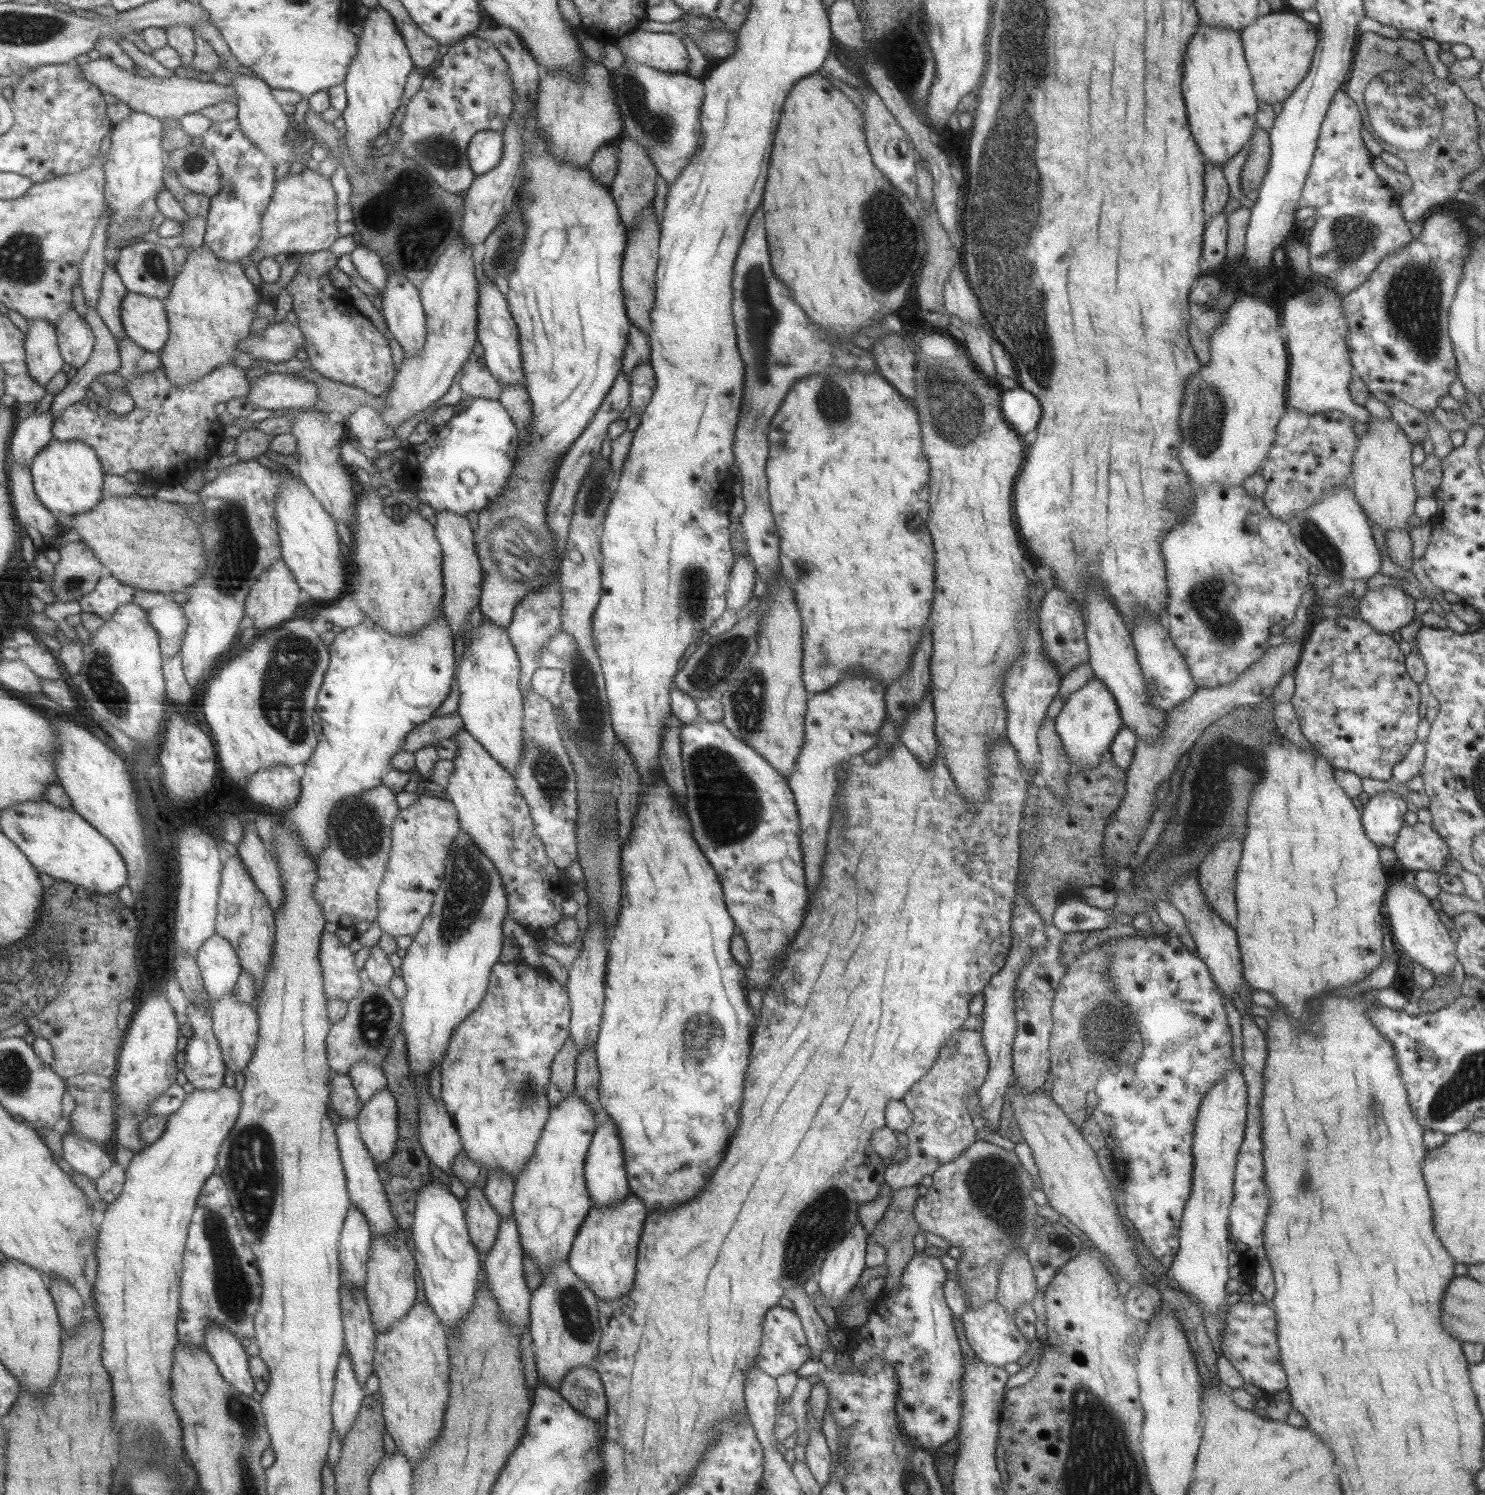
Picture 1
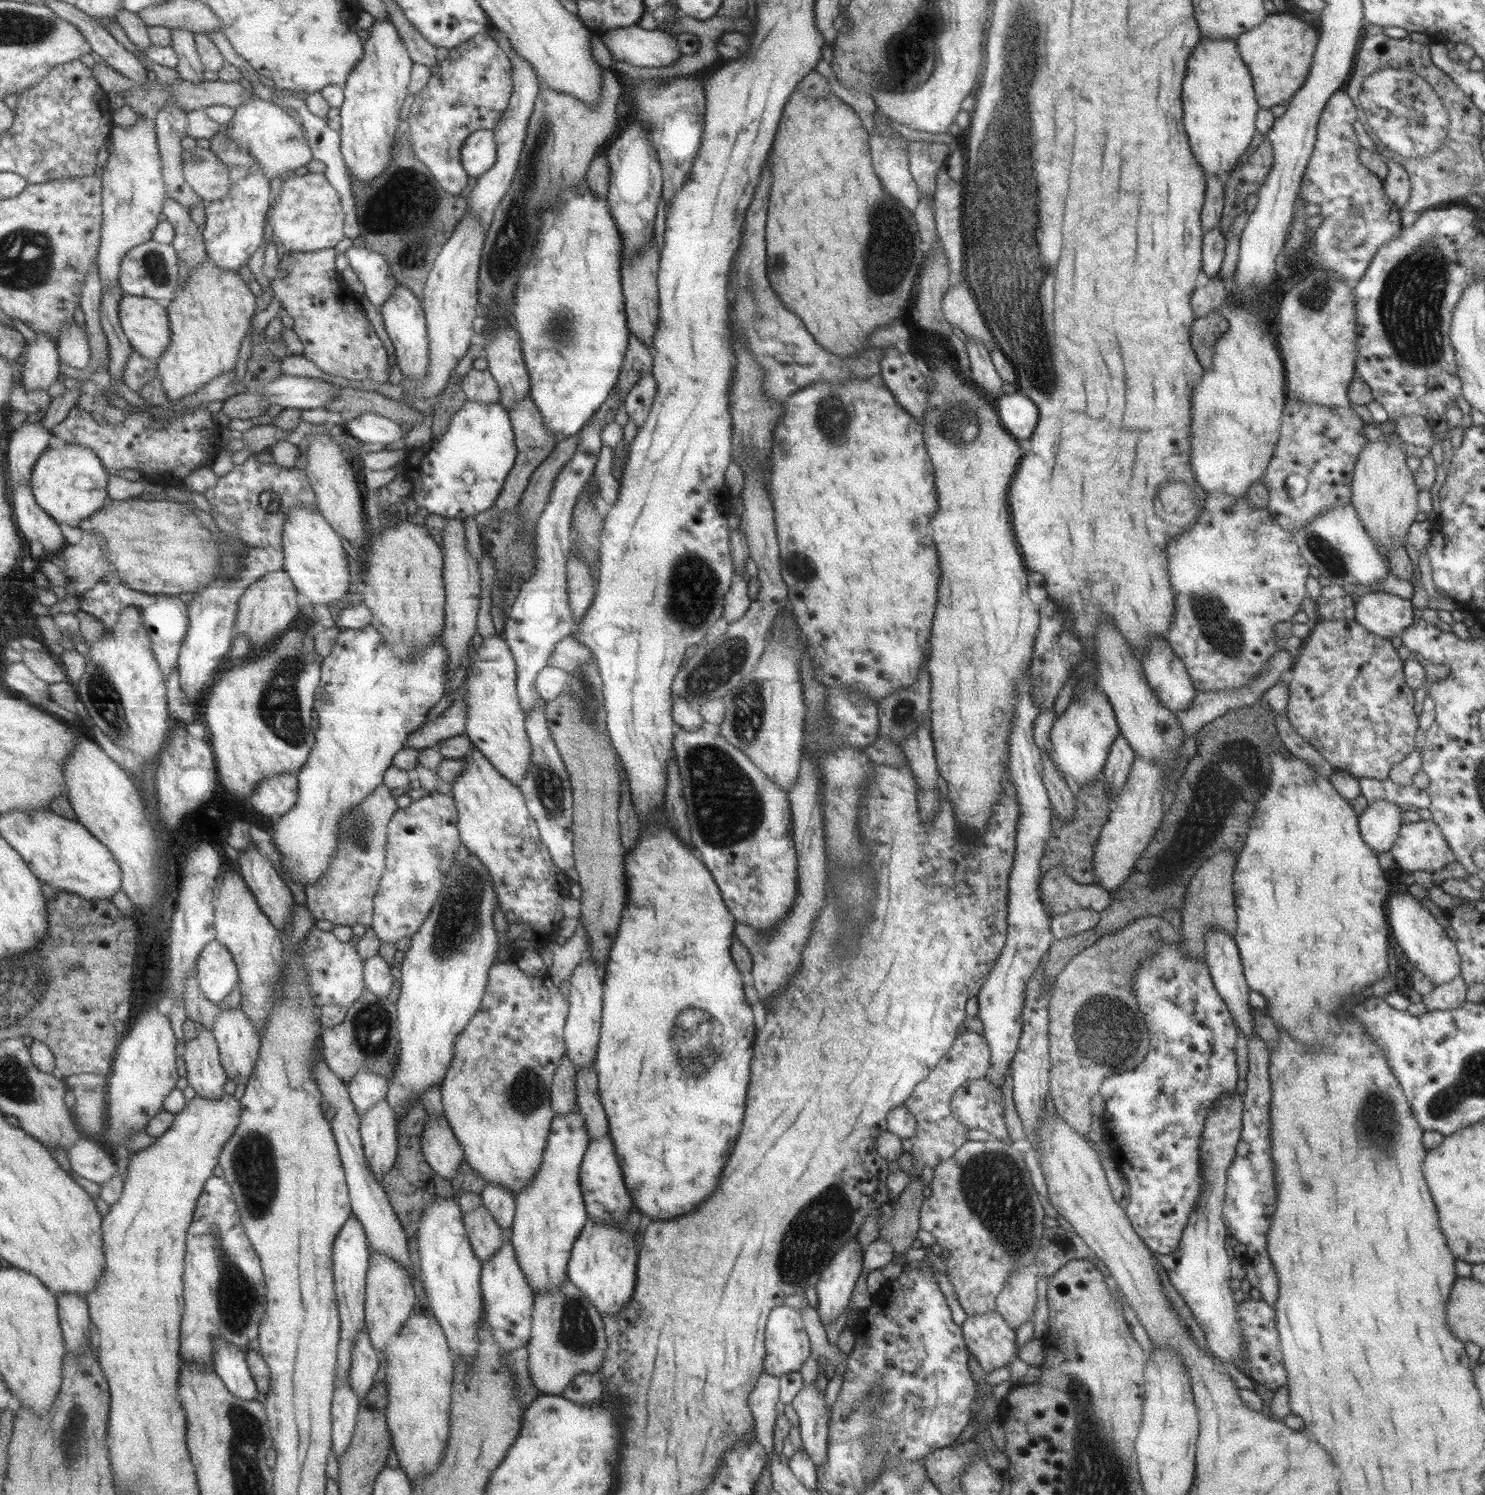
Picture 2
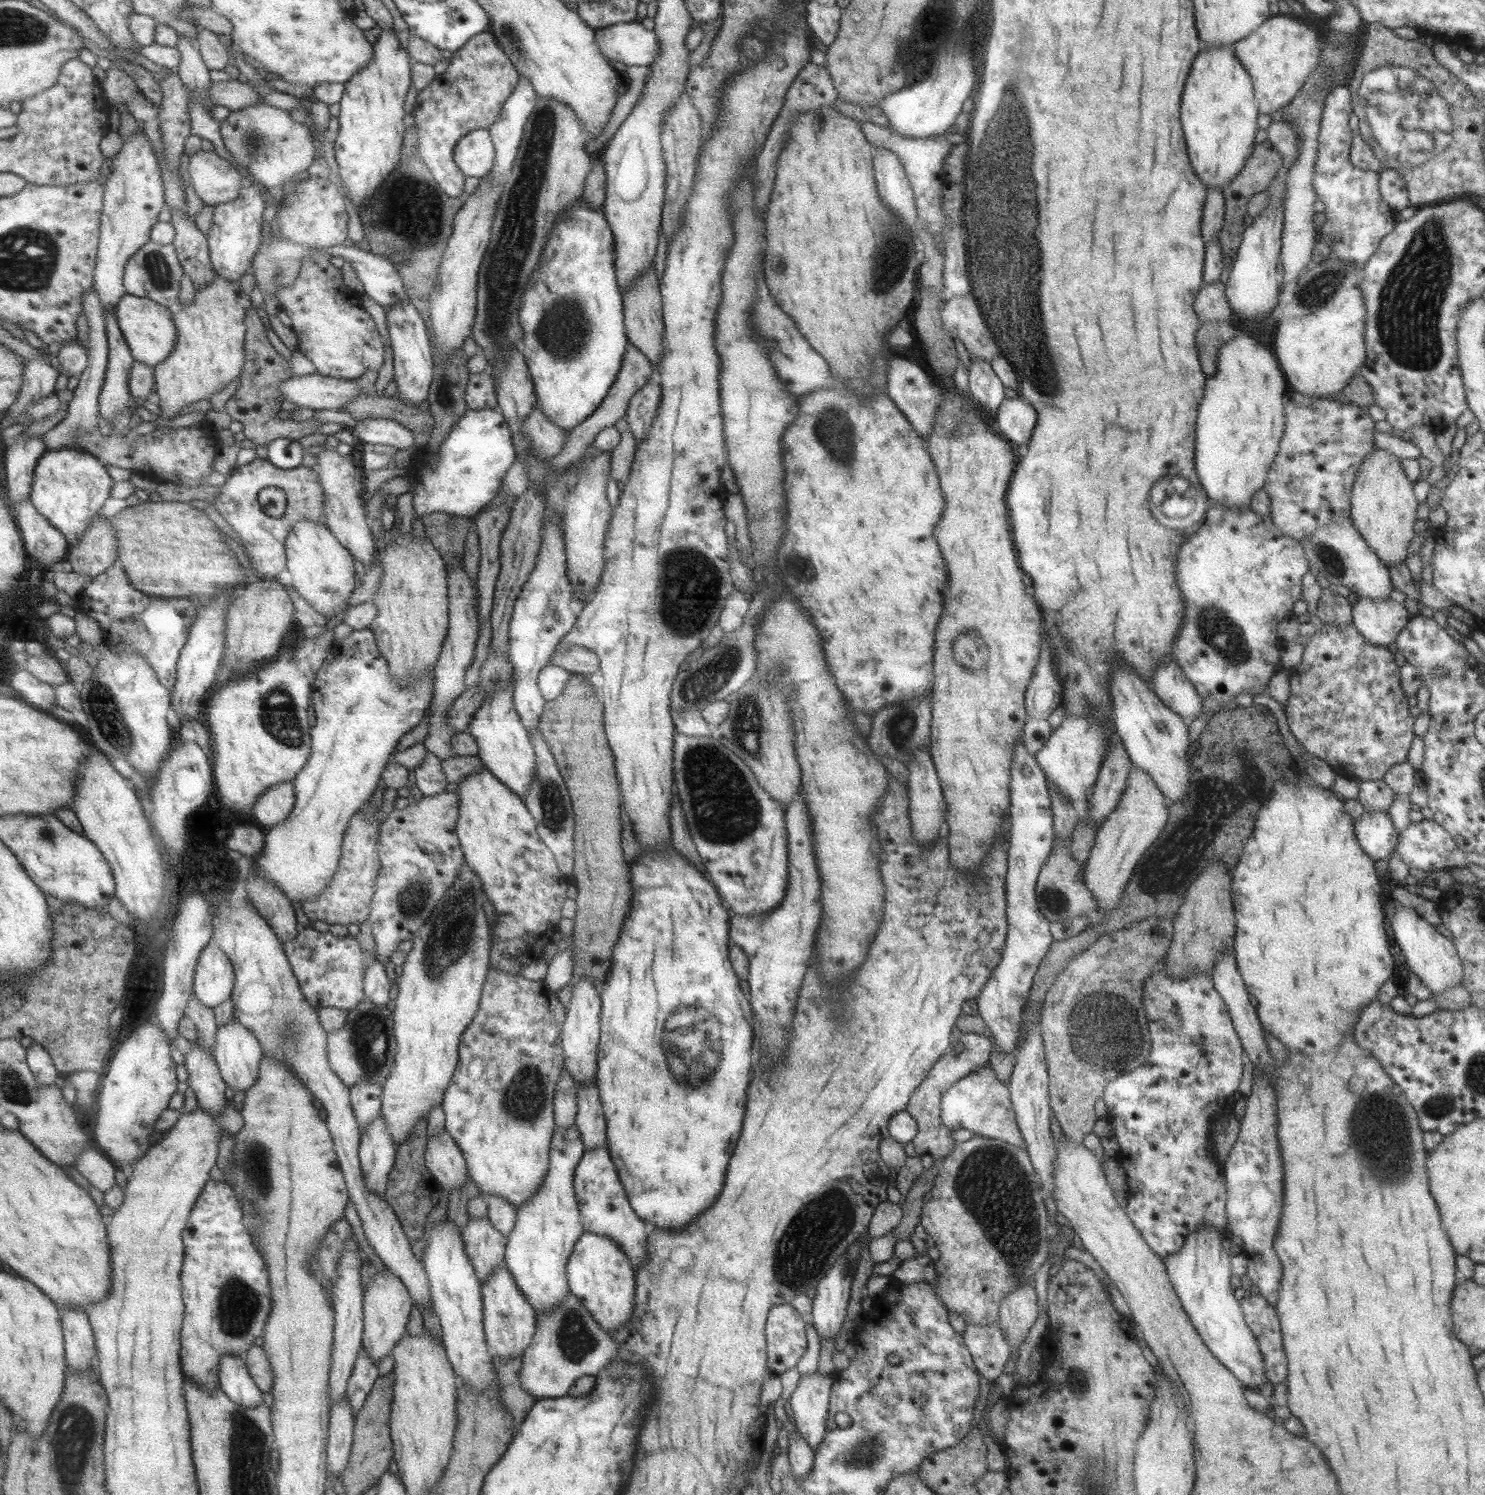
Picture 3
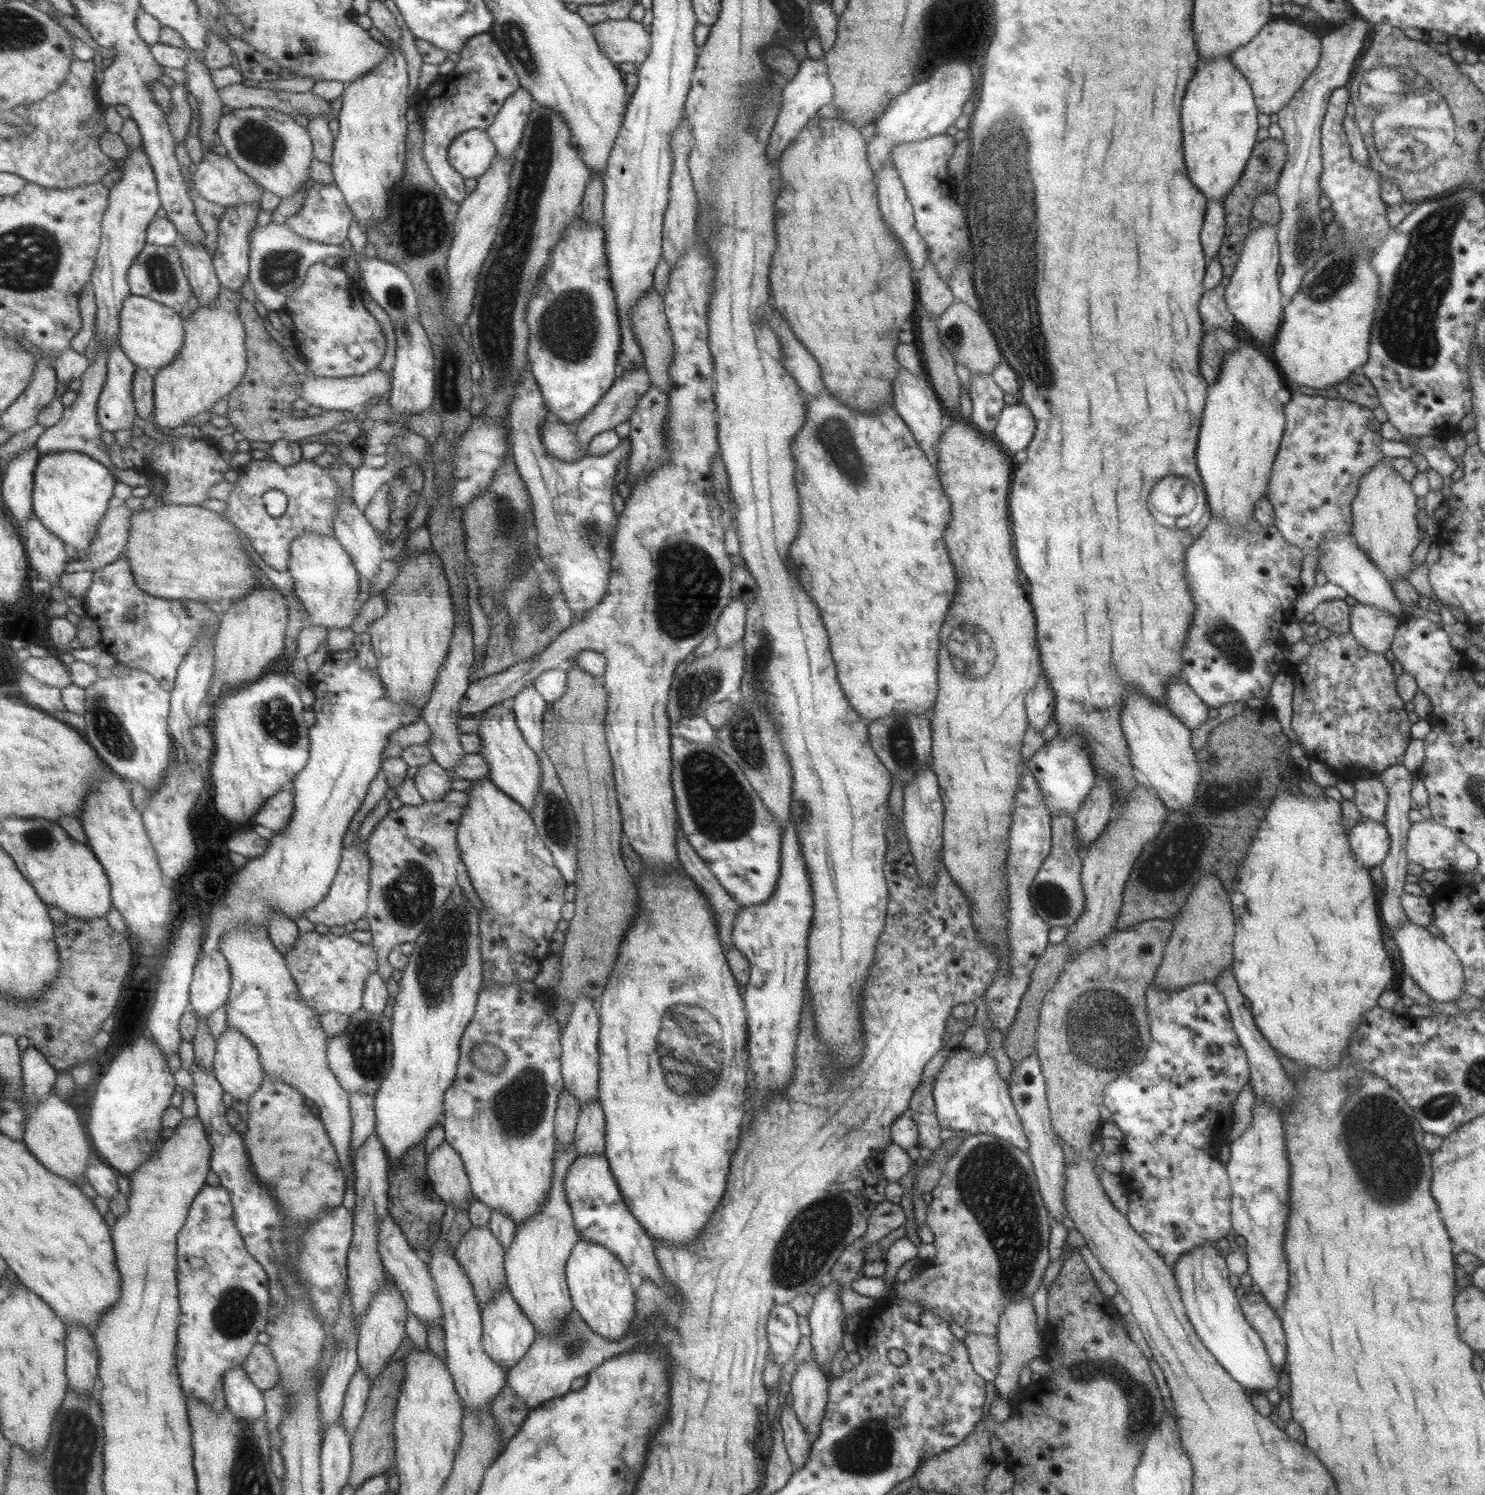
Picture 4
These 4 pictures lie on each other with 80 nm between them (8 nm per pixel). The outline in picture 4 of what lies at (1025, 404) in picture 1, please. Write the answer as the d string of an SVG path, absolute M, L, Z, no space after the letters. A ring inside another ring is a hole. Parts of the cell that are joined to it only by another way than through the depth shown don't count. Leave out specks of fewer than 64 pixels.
M1018 400L1015 404L1003 404L992 437L1005 454L1012 457L1029 444L1035 426L1031 411Z

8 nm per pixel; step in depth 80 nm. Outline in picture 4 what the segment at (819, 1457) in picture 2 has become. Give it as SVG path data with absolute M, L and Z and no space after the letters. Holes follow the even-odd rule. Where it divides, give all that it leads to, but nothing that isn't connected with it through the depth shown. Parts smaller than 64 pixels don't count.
M812 1361L795 1368L795 1374L791 1376L788 1386L793 1398L791 1406L797 1421L807 1436L814 1440L821 1432L819 1424L825 1414L829 1381L820 1372L818 1365Z

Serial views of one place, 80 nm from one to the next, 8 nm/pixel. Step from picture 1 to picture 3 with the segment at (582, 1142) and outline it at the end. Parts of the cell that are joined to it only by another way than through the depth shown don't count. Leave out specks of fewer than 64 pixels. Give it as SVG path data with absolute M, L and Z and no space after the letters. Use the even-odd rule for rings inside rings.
M573 1124L567 1128L555 1127L543 1184L523 1206L516 1209L514 1227L506 1236L504 1265L535 1315L550 1310L568 1296L567 1259L575 1241L584 1233L572 1185L575 1165L584 1152L582 1140Z

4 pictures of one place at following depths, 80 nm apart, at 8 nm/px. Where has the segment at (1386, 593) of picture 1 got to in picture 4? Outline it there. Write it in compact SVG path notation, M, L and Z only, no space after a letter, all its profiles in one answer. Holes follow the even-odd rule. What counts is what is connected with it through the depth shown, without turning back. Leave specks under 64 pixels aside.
M1356 603L1349 613L1349 631L1365 650L1384 654L1390 647L1395 629L1401 618L1395 618L1386 610Z

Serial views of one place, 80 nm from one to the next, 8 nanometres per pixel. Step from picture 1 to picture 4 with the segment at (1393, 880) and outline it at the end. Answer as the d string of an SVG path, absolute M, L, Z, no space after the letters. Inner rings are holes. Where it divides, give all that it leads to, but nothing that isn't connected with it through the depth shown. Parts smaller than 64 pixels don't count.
M1410 920L1393 930L1392 934L1405 974L1411 977L1433 1003L1451 1003L1464 992L1462 966L1443 938L1430 935L1423 926L1417 926Z

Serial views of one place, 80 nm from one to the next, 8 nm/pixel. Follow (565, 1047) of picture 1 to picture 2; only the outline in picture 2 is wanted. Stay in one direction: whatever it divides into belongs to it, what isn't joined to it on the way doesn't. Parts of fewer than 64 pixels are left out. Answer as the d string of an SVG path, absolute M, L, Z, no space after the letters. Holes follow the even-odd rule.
M566 1053L552 1078L550 1107L554 1114L569 1114L576 1110L576 1068L566 1057Z

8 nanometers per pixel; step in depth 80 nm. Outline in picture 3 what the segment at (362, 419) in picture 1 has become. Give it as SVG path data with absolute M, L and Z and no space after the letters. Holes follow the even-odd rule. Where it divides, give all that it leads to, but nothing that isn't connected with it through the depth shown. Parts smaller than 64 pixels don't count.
M385 418L357 421L355 426L349 430L354 438L367 448L378 444L395 447L400 451L413 447L415 443L414 434L407 428Z

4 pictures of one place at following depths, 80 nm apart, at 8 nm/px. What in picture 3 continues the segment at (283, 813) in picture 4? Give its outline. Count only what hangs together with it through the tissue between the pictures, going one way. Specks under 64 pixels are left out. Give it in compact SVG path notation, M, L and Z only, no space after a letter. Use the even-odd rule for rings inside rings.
M293 782L277 783L259 796L249 814L263 826L275 826L293 810L294 800Z

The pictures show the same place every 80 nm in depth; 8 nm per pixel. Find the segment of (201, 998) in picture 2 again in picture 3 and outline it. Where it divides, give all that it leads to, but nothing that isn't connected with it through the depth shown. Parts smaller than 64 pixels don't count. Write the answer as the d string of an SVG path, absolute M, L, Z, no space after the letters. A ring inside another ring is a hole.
M196 994L192 996L189 1007L186 1010L186 1016L193 1020L198 1028L198 1037L196 1042L202 1048L208 1050L215 1050L218 1043L218 1030L217 1015L215 1009L205 1006L197 997Z

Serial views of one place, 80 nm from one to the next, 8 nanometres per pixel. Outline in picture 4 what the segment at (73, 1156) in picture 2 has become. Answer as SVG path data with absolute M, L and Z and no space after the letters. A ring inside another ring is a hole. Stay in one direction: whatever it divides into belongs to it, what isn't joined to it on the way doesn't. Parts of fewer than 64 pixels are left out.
M91 1154L87 1176L97 1194L107 1200L115 1198L119 1194L119 1175L121 1172L107 1164L101 1156Z

